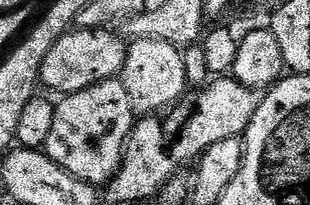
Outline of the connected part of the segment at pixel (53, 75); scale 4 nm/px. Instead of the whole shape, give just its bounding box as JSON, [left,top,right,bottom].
[40,28,127,96]

